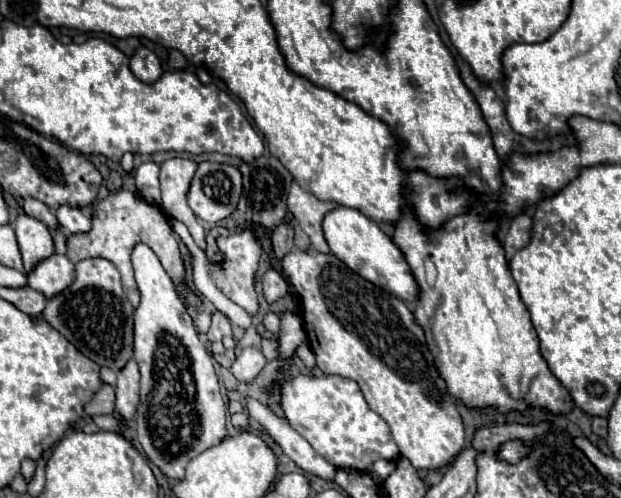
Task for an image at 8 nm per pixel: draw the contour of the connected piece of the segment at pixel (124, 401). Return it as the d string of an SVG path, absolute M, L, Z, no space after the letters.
M130 359L128 365L118 373L118 383L116 383L116 411L126 421L134 419L134 413L136 413L136 405L140 397L138 381L140 381L138 365L134 359Z

